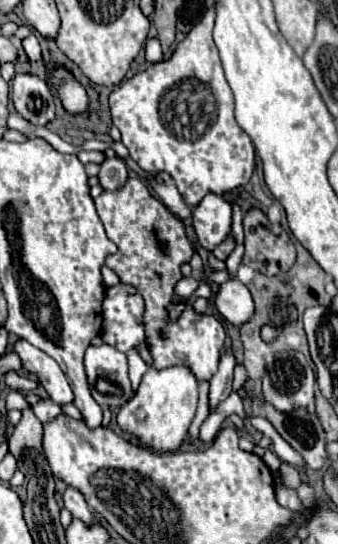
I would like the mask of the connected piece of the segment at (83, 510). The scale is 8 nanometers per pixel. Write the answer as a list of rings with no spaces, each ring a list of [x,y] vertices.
[[[68,488],[68,490],[64,492],[64,506],[70,510],[70,514],[72,514],[76,520],[82,520],[84,524],[92,526],[92,522],[94,522],[96,516],[92,514],[92,510],[88,510],[88,504],[86,504],[84,496],[82,496],[78,490]]]

